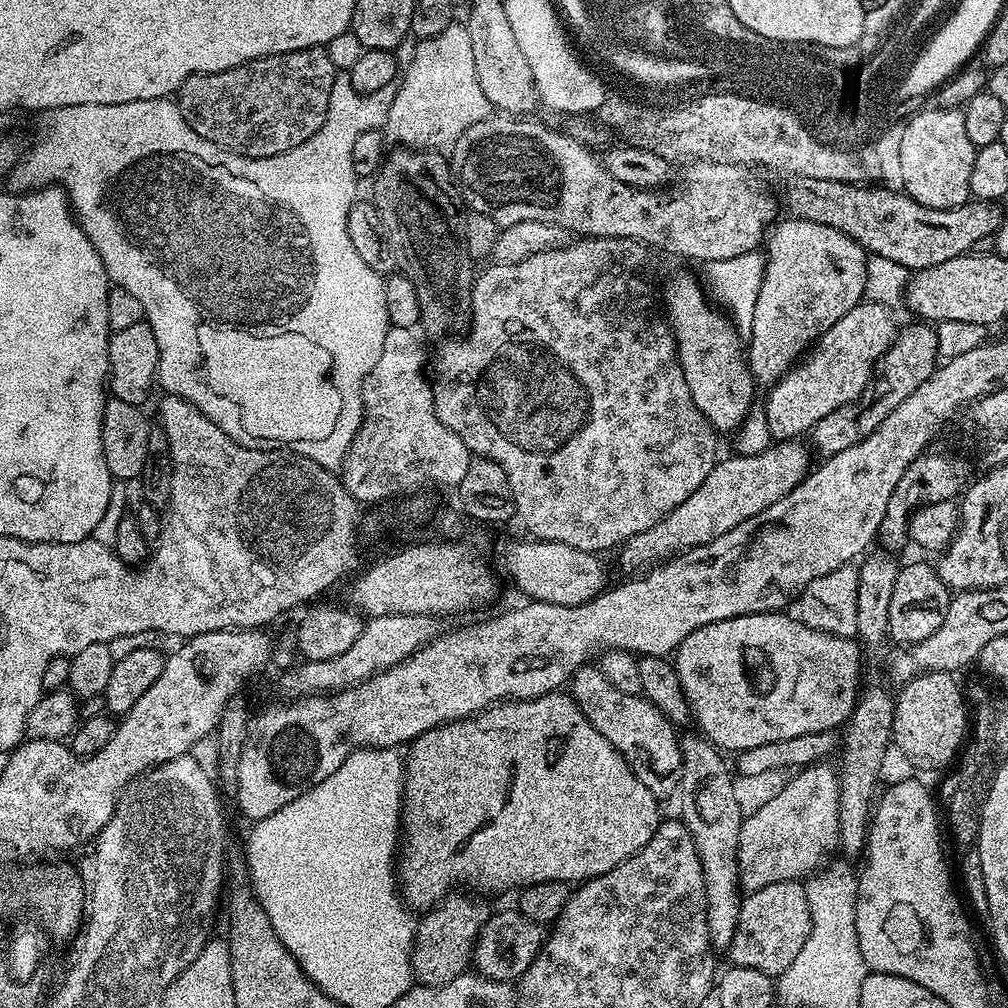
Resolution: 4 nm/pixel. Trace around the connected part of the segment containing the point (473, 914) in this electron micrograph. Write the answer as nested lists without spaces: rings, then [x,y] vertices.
[[[449,894],[439,904],[427,909],[416,925],[416,937],[412,943],[412,974],[421,985],[429,988],[454,982],[454,978],[461,976],[469,967],[476,940],[490,915],[490,908],[479,904],[475,895],[456,895],[460,894]]]

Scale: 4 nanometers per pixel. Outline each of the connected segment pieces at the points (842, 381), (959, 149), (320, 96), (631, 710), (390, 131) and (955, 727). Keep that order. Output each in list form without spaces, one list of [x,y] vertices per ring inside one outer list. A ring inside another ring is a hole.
[[[861,302],[858,306],[854,306],[854,310],[842,314],[842,318],[838,318],[838,322],[830,326],[830,330],[821,334],[807,355],[793,364],[777,384],[767,389],[768,401],[763,401],[762,407],[766,414],[766,426],[770,426],[773,441],[795,440],[803,437],[803,432],[804,435],[811,433],[812,427],[822,422],[826,414],[834,414],[838,406],[849,404],[860,397],[862,390],[872,379],[880,357],[896,340],[898,324],[892,321],[892,316],[893,313],[882,304]]]
[[[928,106],[925,112],[918,113],[906,124],[899,129],[900,149],[896,152],[903,191],[914,198],[914,202],[931,208],[957,208],[959,204],[968,203],[970,170],[974,167],[976,147],[970,138],[966,138],[963,111]]]
[[[324,46],[263,56],[230,70],[199,72],[186,78],[178,89],[180,113],[194,134],[214,142],[214,146],[246,158],[270,158],[294,150],[294,146],[302,146],[302,142],[318,134],[326,118],[336,75],[338,70],[334,62],[330,62],[330,54]]]
[[[581,666],[572,674],[572,700],[590,720],[594,730],[598,730],[598,734],[602,734],[602,738],[622,754],[638,782],[642,782],[650,794],[657,798],[664,798],[671,792],[673,795],[680,782],[680,736],[677,729],[643,695],[635,696],[618,690],[600,673],[599,667],[588,667]]]
[[[453,22],[440,35],[430,40],[419,41],[414,54],[401,75],[394,98],[384,125],[385,139],[396,146],[424,148],[428,151],[449,151],[475,122],[484,121],[492,114],[492,107],[486,94],[478,83],[477,70],[474,68],[474,50],[467,25]]]
[[[922,672],[919,676],[912,677],[903,685],[899,693],[895,693],[894,722],[892,723],[892,738],[895,747],[900,747],[900,752],[916,768],[925,768],[932,772],[935,768],[944,768],[952,759],[961,755],[965,747],[964,735],[970,732],[970,708],[966,703],[966,692],[956,681],[957,677],[951,672]]]

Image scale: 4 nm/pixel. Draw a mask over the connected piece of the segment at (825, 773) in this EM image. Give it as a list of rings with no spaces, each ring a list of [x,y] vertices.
[[[819,762],[791,775],[774,798],[756,813],[745,815],[738,842],[740,886],[745,893],[783,880],[803,881],[821,867],[828,858],[824,856],[837,851],[839,793],[839,771]]]

